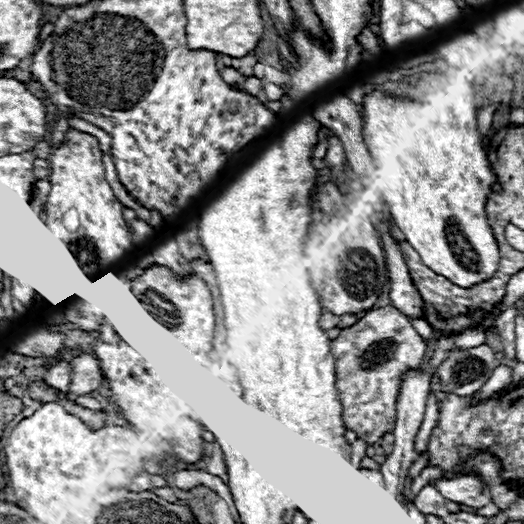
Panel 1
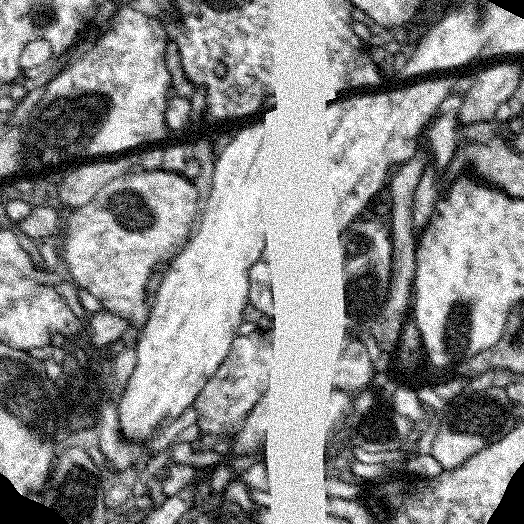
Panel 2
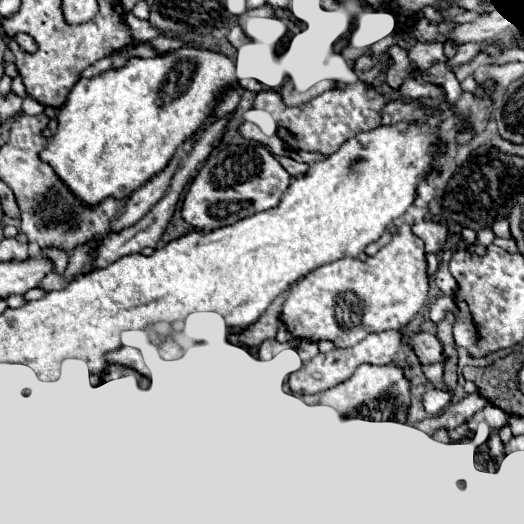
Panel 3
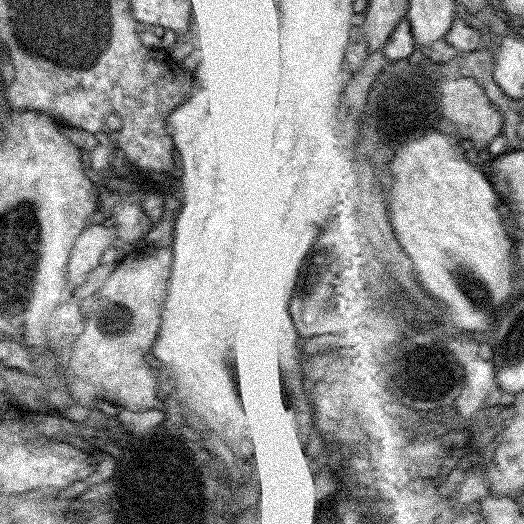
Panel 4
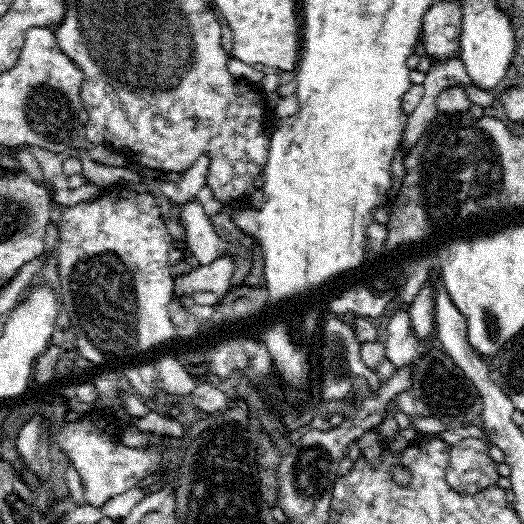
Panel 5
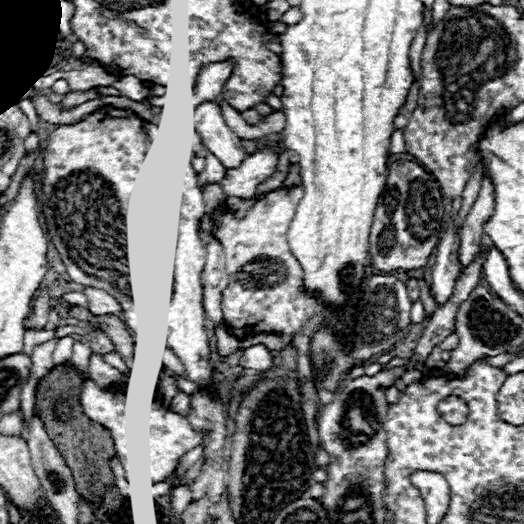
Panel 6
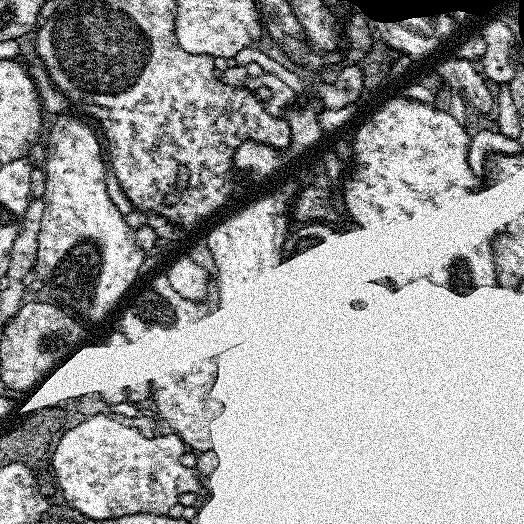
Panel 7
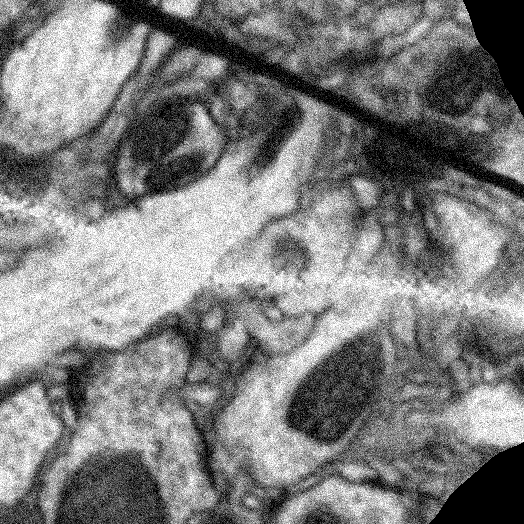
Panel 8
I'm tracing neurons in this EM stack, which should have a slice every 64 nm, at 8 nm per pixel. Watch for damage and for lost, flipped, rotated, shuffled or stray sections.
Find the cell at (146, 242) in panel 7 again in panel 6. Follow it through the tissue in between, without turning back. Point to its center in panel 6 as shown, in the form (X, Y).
(210, 83)

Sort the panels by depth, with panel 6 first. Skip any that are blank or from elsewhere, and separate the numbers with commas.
6, 5, 8, 4, 3, 2, 1, 7

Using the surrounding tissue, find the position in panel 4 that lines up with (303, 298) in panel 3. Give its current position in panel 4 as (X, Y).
(150, 283)

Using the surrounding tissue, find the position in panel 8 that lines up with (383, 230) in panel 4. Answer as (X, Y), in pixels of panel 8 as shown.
(110, 127)

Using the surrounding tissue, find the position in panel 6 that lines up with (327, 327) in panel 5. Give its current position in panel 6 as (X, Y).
(377, 288)

